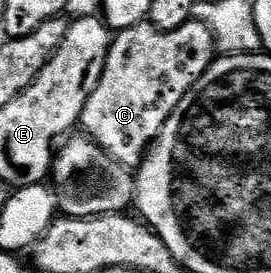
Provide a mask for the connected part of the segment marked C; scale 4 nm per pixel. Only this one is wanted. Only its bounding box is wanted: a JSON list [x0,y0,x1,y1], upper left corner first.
[82,18,216,170]

